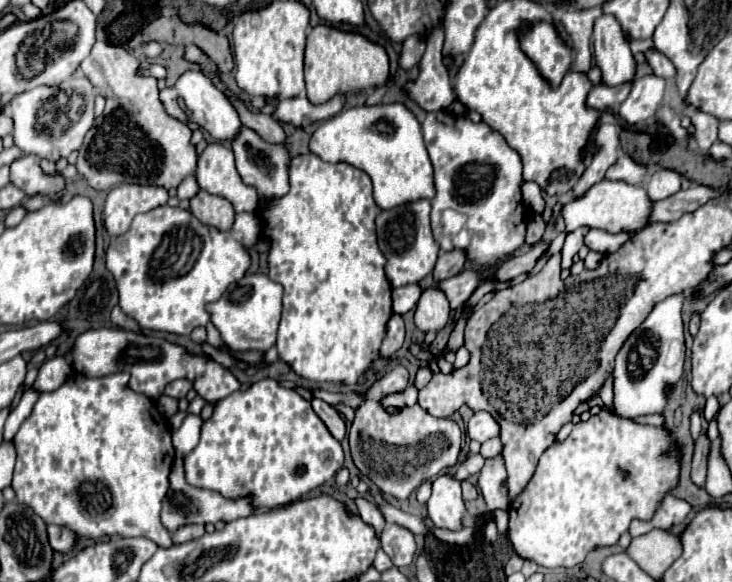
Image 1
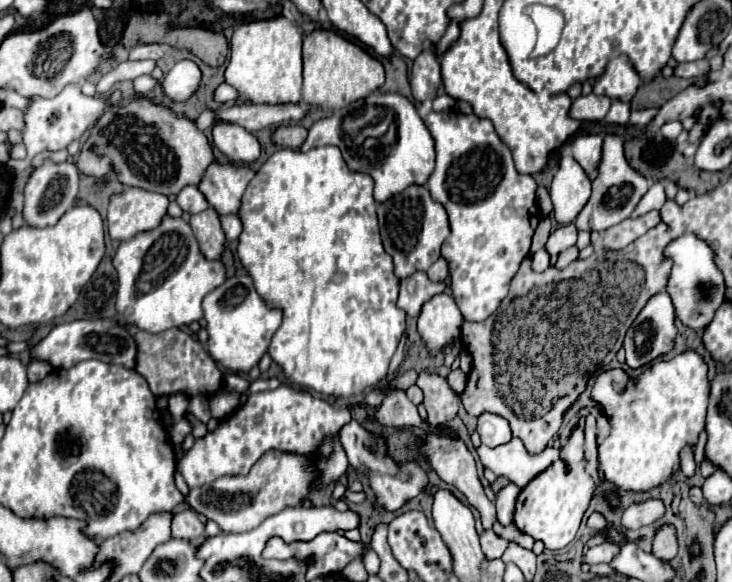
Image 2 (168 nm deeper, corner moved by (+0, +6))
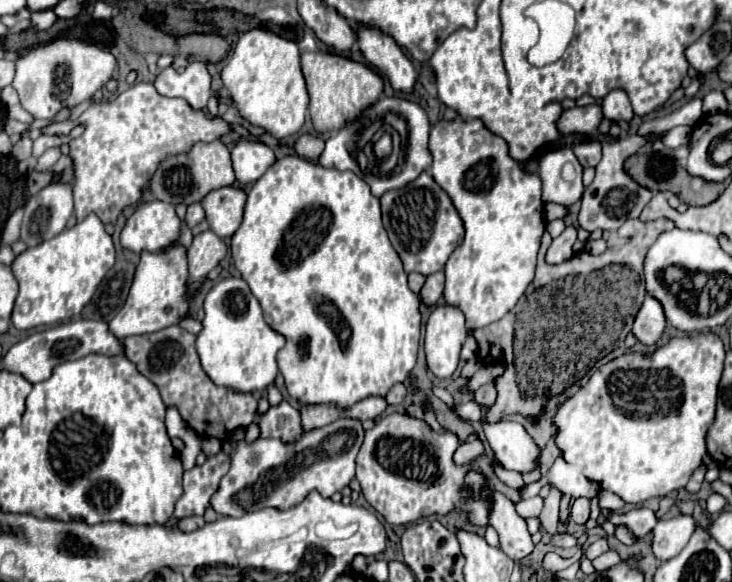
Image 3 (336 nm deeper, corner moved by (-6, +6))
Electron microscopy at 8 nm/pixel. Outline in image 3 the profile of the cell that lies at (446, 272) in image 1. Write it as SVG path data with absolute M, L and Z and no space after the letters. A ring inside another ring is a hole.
M443 271L439 273L433 273L427 277L423 289L421 289L421 299L423 299L423 305L433 309L435 305L439 305L439 299L441 299L441 293L443 293L443 281L445 281L445 275Z

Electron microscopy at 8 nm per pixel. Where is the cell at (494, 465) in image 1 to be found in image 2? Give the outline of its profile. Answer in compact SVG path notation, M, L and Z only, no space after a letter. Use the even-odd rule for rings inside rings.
M507 483L505 487L501 487L497 491L497 499L495 499L495 507L497 507L497 521L507 527L513 521L513 509L515 509L515 499L519 495L519 487L515 483Z

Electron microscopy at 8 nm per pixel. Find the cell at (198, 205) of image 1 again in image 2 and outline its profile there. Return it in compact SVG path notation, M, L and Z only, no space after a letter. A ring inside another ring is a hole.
M209 207L201 213L191 215L189 223L193 225L193 231L197 233L197 239L199 239L199 245L201 245L201 251L205 253L205 257L209 257L209 259L221 257L223 245L225 245L225 235L221 229L219 213L213 207Z

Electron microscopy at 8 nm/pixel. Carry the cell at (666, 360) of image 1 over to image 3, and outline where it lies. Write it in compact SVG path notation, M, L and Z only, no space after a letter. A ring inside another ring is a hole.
M645 295L643 305L635 315L635 323L633 323L635 337L645 345L653 345L661 337L665 325L667 321L663 317L663 307L651 295Z

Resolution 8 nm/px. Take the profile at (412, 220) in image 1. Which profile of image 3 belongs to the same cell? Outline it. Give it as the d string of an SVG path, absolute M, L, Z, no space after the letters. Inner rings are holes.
M421 173L415 181L407 183L401 189L387 191L381 197L381 211L389 241L399 253L407 273L415 271L421 275L431 275L441 271L449 255L455 251L455 247L461 245L465 235L463 221L453 207L451 197L435 183L429 173Z

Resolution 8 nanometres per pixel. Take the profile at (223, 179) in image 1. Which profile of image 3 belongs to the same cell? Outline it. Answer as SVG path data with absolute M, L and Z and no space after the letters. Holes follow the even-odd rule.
M237 187L217 189L215 193L209 193L201 203L205 209L205 219L209 223L209 229L221 239L231 237L241 225L245 199L247 193Z

